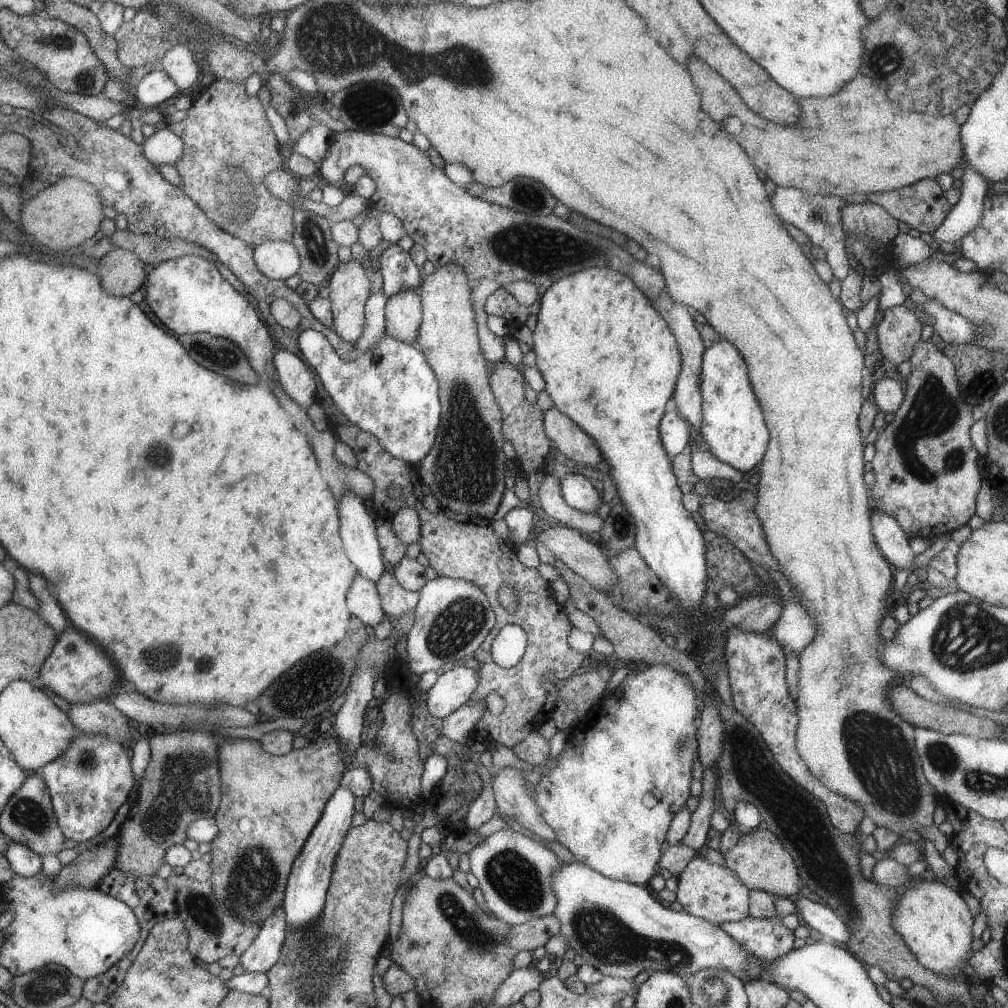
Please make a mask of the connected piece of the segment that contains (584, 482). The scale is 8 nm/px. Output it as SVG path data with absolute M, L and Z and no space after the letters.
M582 474L560 475L562 498L580 514L596 514L602 504L602 494Z

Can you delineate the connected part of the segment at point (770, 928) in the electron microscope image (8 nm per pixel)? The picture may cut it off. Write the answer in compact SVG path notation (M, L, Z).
M748 916L737 922L722 923L721 927L759 962L780 960L792 951L792 942L796 940L792 929L786 928L778 917L758 919Z

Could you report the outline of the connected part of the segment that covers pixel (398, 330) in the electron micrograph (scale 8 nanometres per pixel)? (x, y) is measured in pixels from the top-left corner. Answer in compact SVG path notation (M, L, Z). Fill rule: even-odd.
M417 290L401 291L392 295L385 306L385 332L399 341L416 345L424 311Z

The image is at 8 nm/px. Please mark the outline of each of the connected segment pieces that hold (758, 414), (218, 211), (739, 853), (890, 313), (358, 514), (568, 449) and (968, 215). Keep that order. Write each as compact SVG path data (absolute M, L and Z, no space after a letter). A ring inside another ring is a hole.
M726 340L716 342L706 349L701 368L702 424L697 438L701 444L714 452L716 458L730 464L734 470L744 474L752 470L768 448L768 428L764 424L762 406L752 390L748 368L740 352Z
M215 78L206 90L196 98L196 102L186 111L184 120L170 125L171 129L182 137L185 144L183 157L175 164L182 177L181 188L193 201L197 203L210 219L222 230L245 239L253 246L261 245L264 241L279 240L292 242L296 222L292 222L292 208L290 204L272 194L264 183L266 175L273 170L284 168L284 158L276 140L276 134L264 114L264 108L260 106L258 97L251 97L245 90L245 83L229 79ZM260 202L274 202L278 208L272 216L272 212L266 212L260 208Z
M752 829L741 835L734 848L723 852L726 867L740 878L740 882L750 889L759 889L774 895L776 898L795 899L802 888L802 880L794 866L793 856L785 850L784 844L772 831Z
M897 305L888 308L877 320L878 344L880 352L886 360L898 366L910 359L914 344L921 340L921 332L923 323L903 305Z
M354 492L342 496L341 535L349 557L357 566L361 578L376 584L384 574L384 560L376 538L374 520L368 516L364 502Z
M556 407L544 413L546 434L550 435L559 452L578 464L594 469L605 460L596 440L577 422Z
M972 166L962 167L962 196L960 202L951 208L944 223L932 234L934 241L961 242L962 238L978 226L982 220L982 206L990 187L988 180Z

